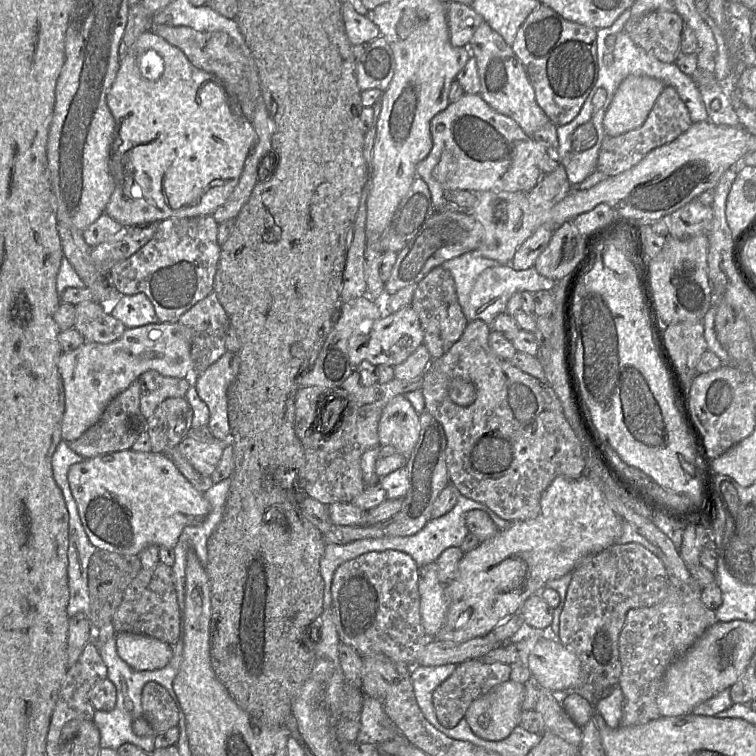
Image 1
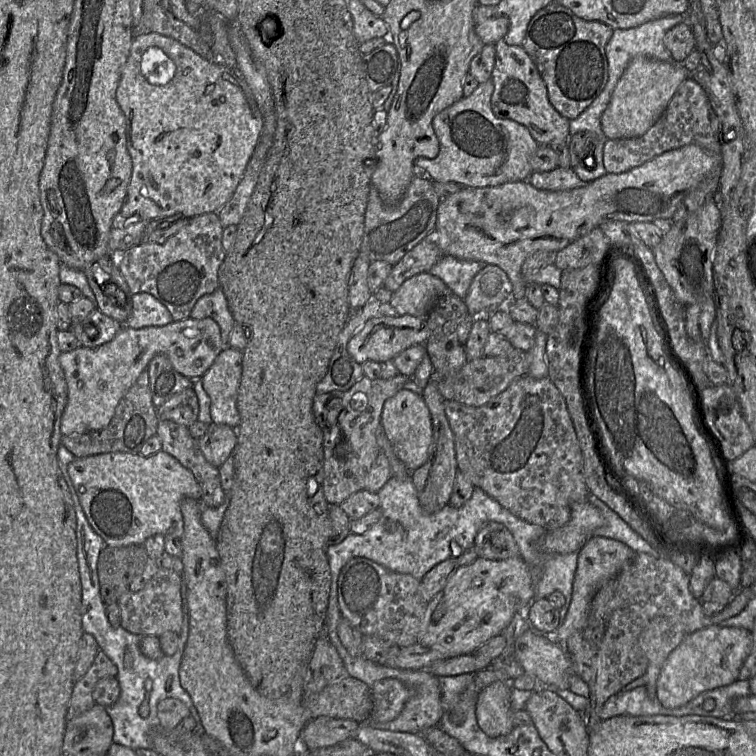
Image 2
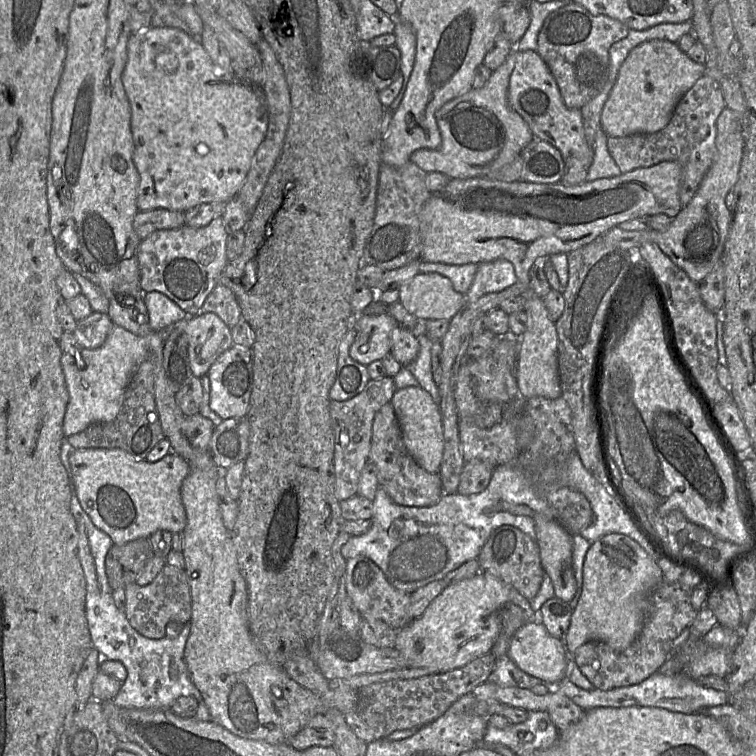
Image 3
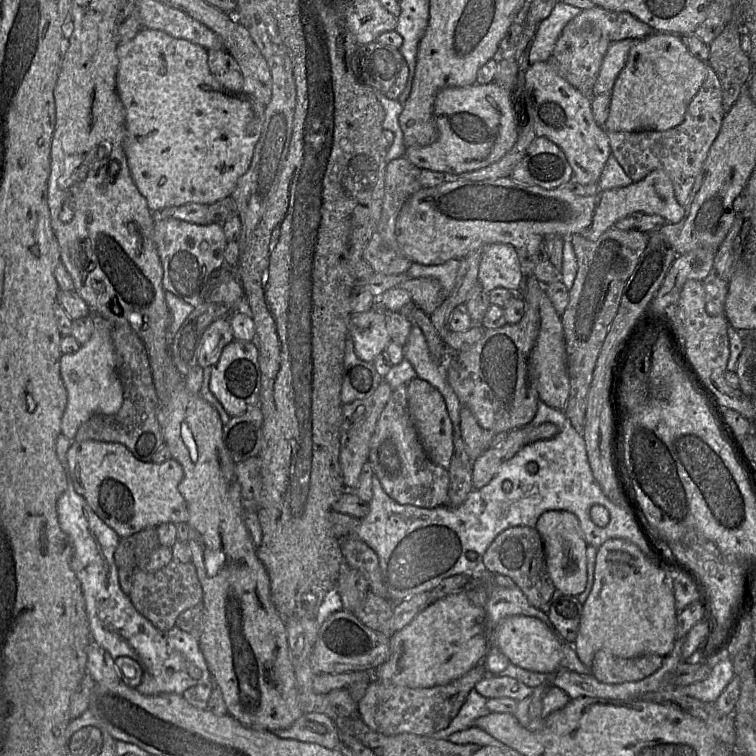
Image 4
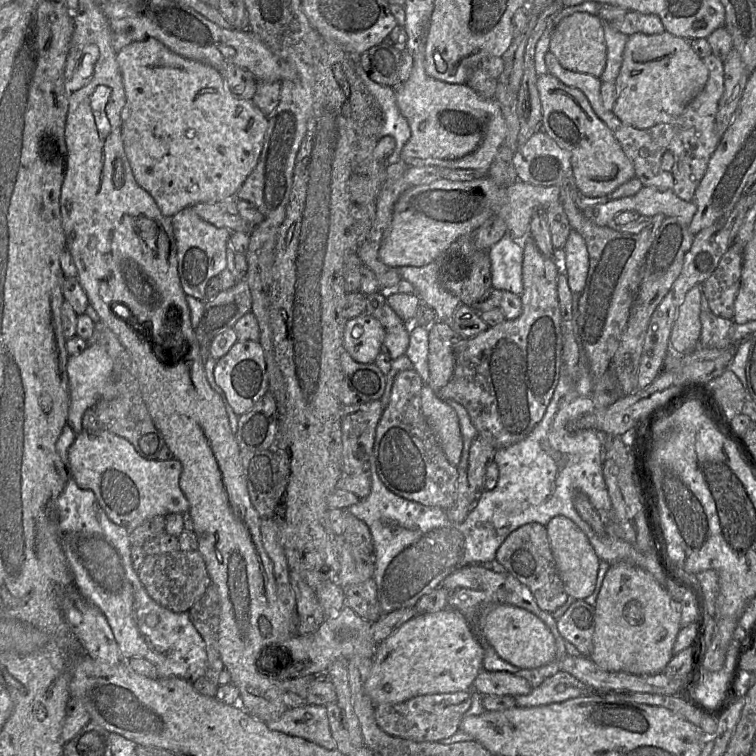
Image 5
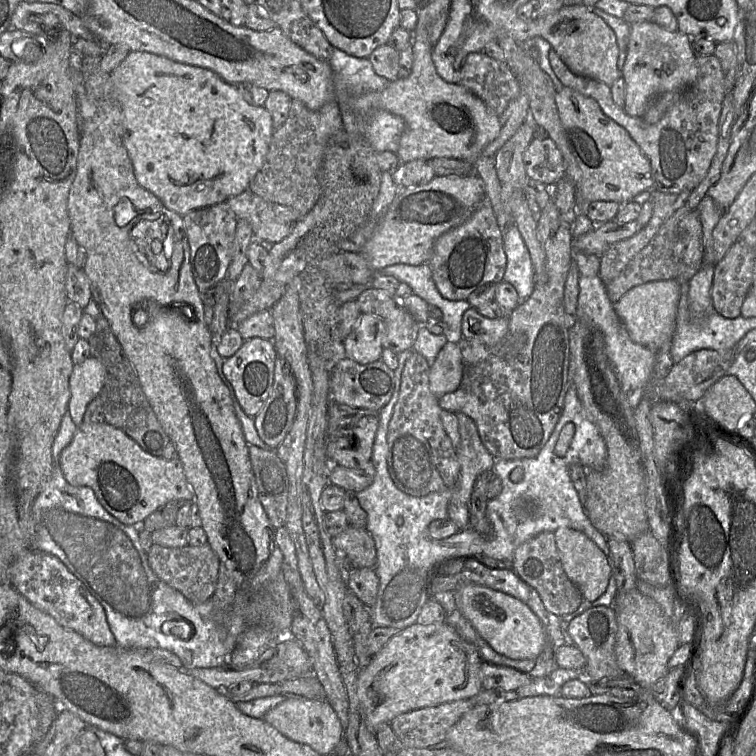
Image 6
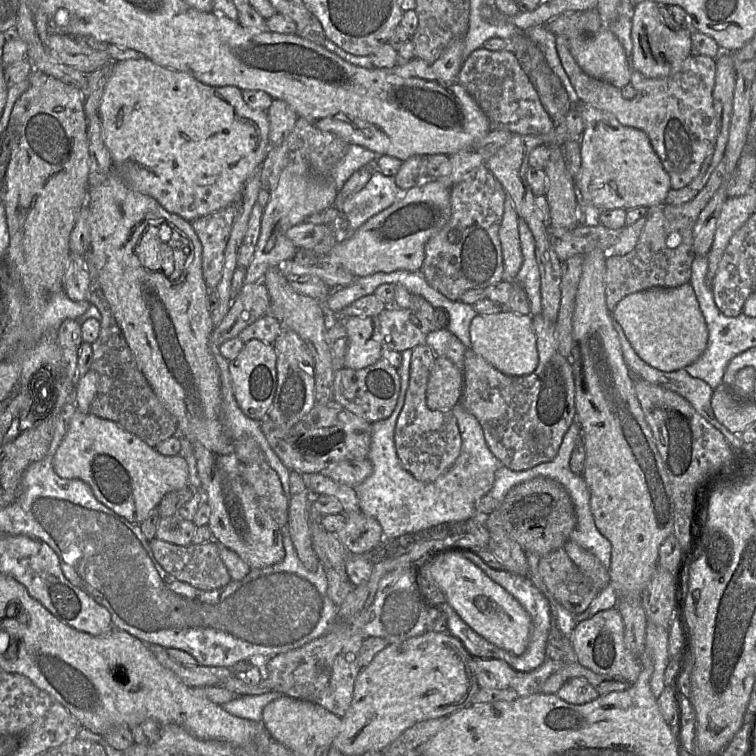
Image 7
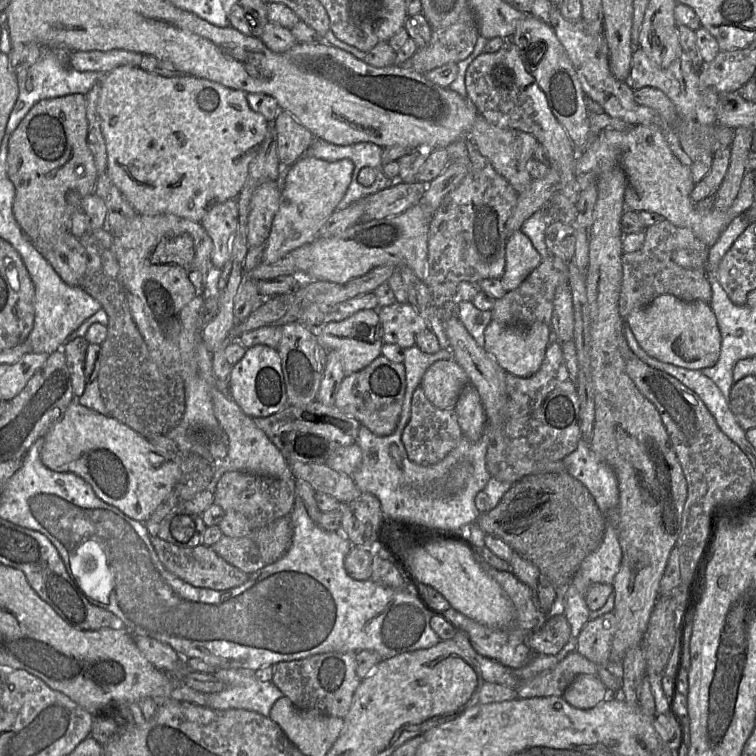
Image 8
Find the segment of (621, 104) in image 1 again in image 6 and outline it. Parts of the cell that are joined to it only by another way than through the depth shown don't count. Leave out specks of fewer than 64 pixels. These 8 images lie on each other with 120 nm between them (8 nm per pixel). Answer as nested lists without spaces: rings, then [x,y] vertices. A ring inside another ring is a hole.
[[[638,21],[630,24],[627,56],[621,72],[625,81],[624,111],[633,117],[643,117],[648,124],[655,124],[680,93],[696,81],[699,68],[690,37],[668,31],[652,21]]]

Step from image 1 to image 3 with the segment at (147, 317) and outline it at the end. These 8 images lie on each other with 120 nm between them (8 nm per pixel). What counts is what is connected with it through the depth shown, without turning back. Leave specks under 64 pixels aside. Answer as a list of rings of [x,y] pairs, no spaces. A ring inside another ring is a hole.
[[[158,291],[145,293],[143,301],[148,312],[148,324],[154,331],[164,331],[188,316],[174,301]]]

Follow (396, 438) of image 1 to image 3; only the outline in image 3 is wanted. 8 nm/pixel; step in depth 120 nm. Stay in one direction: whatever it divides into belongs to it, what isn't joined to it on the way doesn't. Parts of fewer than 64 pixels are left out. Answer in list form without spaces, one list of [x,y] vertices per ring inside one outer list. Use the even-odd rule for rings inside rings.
[[[420,386],[397,389],[391,404],[408,453],[425,471],[439,474],[444,453],[443,423],[439,406],[432,396]]]

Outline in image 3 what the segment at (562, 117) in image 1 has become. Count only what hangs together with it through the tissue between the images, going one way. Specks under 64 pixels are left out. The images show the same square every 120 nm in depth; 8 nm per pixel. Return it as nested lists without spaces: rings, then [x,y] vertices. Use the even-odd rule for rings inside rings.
[[[569,2],[551,12],[544,20],[537,37],[536,52],[548,66],[569,109],[581,109],[604,87],[609,75],[609,49],[612,44],[625,38],[629,28],[617,19],[605,15],[592,15],[583,6]]]

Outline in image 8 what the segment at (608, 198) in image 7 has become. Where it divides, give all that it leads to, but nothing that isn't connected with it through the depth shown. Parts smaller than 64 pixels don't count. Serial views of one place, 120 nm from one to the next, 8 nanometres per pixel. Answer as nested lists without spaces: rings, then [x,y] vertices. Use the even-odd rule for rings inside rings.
[[[634,125],[625,132],[602,130],[589,148],[577,154],[575,175],[580,191],[597,183],[603,172],[611,172],[615,168],[620,168],[626,177],[624,203],[627,210],[656,212],[673,225],[690,229],[708,247],[714,245],[731,221],[744,215],[754,201],[753,170],[747,169],[729,208],[713,206],[708,211],[698,210],[690,196],[696,184],[690,166],[674,155],[657,126]]]

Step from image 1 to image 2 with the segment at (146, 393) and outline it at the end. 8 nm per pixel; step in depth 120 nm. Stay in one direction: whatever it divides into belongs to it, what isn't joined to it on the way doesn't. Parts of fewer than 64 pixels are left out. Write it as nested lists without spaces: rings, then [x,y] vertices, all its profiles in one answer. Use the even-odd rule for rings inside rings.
[[[163,353],[157,354],[150,361],[147,372],[152,401],[156,408],[173,395],[192,387],[193,381],[176,371],[169,358]]]

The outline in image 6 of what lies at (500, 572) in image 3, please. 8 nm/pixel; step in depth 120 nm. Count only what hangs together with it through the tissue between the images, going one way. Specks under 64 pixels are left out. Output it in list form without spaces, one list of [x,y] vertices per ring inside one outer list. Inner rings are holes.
[[[541,532],[516,548],[510,568],[526,584],[536,590],[546,610],[563,616],[578,609],[583,601],[579,589],[565,574],[552,532]]]

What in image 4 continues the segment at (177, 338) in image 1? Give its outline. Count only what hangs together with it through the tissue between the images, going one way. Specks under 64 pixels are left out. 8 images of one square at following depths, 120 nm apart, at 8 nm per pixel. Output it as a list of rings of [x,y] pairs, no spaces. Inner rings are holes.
[[[95,315],[90,339],[72,354],[63,353],[60,373],[67,391],[67,404],[61,420],[61,433],[73,440],[79,427],[96,414],[112,415],[123,401],[123,388],[116,368],[116,354],[111,337],[113,324]],[[220,318],[212,322],[204,331],[197,364],[203,369],[213,366],[223,348],[234,340],[229,318]]]

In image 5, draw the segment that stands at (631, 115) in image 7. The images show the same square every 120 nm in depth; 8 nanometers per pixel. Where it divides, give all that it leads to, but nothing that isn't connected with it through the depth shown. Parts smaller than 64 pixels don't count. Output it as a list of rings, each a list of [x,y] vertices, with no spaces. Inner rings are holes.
[[[550,50],[545,55],[549,73],[565,85],[579,89],[585,94],[596,115],[607,125],[620,143],[634,166],[636,177],[642,184],[671,190],[687,202],[693,201],[695,190],[720,140],[715,132],[715,118],[724,90],[723,61],[712,53],[702,60],[708,70],[707,82],[684,112],[672,122],[660,123],[652,128],[640,130],[624,124],[613,111],[605,109],[601,99],[602,82],[599,78],[564,68]]]

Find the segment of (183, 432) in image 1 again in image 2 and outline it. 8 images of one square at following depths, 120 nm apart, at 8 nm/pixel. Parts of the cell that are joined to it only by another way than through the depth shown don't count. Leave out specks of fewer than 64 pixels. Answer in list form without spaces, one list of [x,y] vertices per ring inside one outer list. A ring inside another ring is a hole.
[[[192,387],[187,388],[166,400],[157,408],[160,420],[169,420],[189,427],[199,413],[199,402]]]

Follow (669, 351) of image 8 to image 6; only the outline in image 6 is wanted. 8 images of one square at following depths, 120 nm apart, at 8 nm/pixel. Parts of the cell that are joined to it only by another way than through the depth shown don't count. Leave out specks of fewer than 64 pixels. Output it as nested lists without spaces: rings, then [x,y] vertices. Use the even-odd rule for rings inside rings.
[[[675,279],[647,282],[631,288],[613,304],[615,313],[633,342],[655,350],[672,341],[680,289],[681,285]]]

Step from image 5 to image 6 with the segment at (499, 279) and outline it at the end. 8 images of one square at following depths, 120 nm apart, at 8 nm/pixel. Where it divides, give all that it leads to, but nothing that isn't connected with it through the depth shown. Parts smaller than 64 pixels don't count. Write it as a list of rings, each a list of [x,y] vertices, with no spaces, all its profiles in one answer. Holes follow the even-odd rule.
[[[515,224],[503,228],[503,248],[506,255],[504,282],[511,284],[520,299],[529,298],[534,290],[534,268],[529,251]]]

